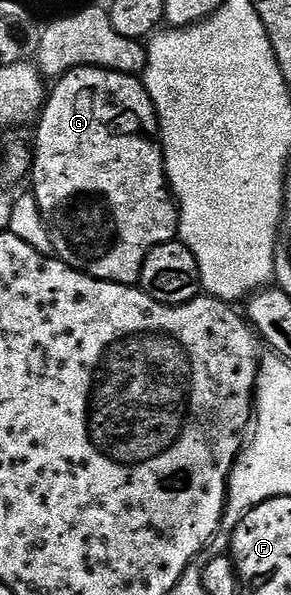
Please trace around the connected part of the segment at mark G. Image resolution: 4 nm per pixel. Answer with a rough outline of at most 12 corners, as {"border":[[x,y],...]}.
{"border":[[78,66],[38,115],[37,206],[103,190],[135,286],[176,241],[159,119],[134,74]]}

